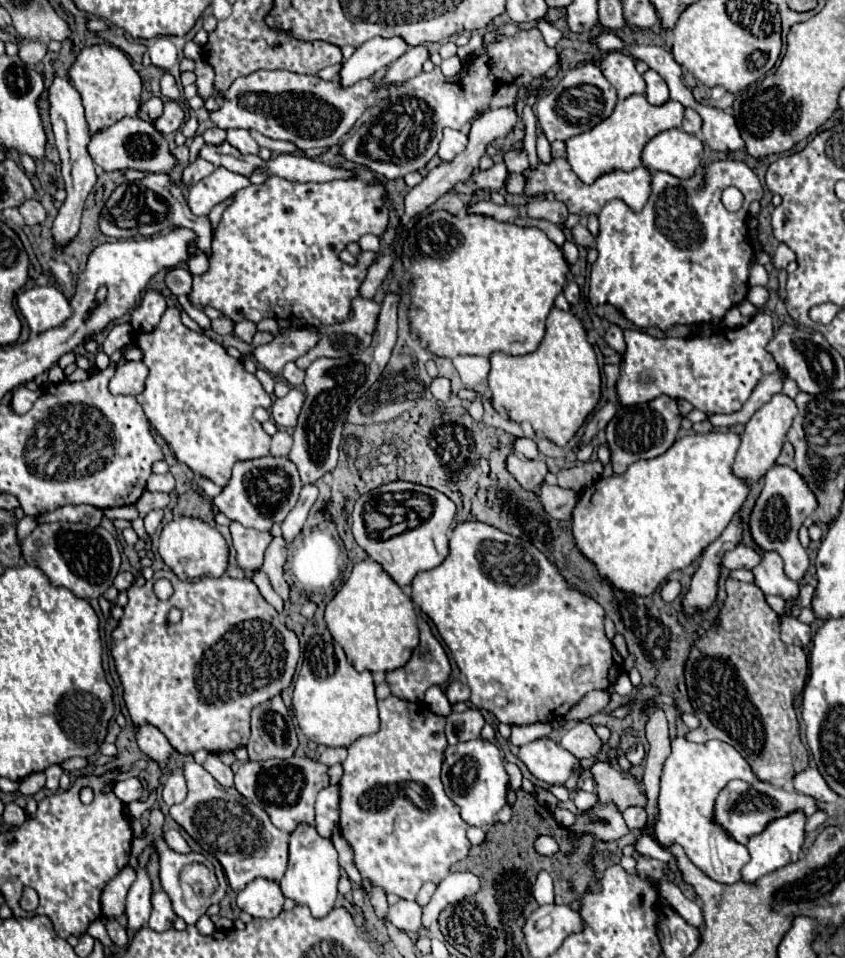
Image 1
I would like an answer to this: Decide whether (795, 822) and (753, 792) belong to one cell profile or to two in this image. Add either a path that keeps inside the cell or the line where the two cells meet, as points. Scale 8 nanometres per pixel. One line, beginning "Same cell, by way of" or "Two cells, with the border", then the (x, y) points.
Two cells, with the border (746, 846), (750, 837), (761, 833), (771, 820), (788, 816), (788, 813), (796, 812), (798, 809), (804, 811), (807, 818)

